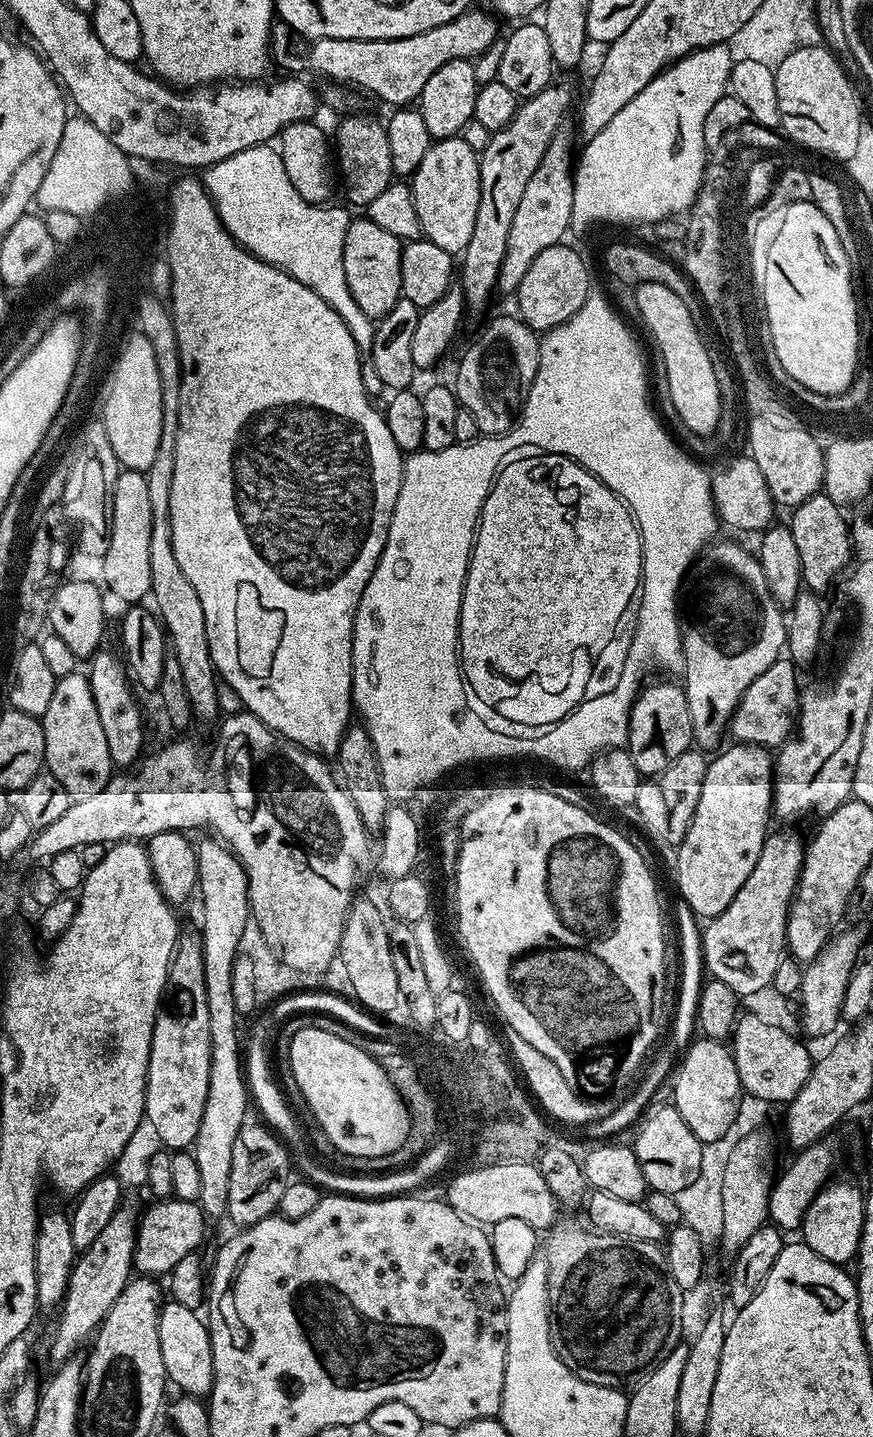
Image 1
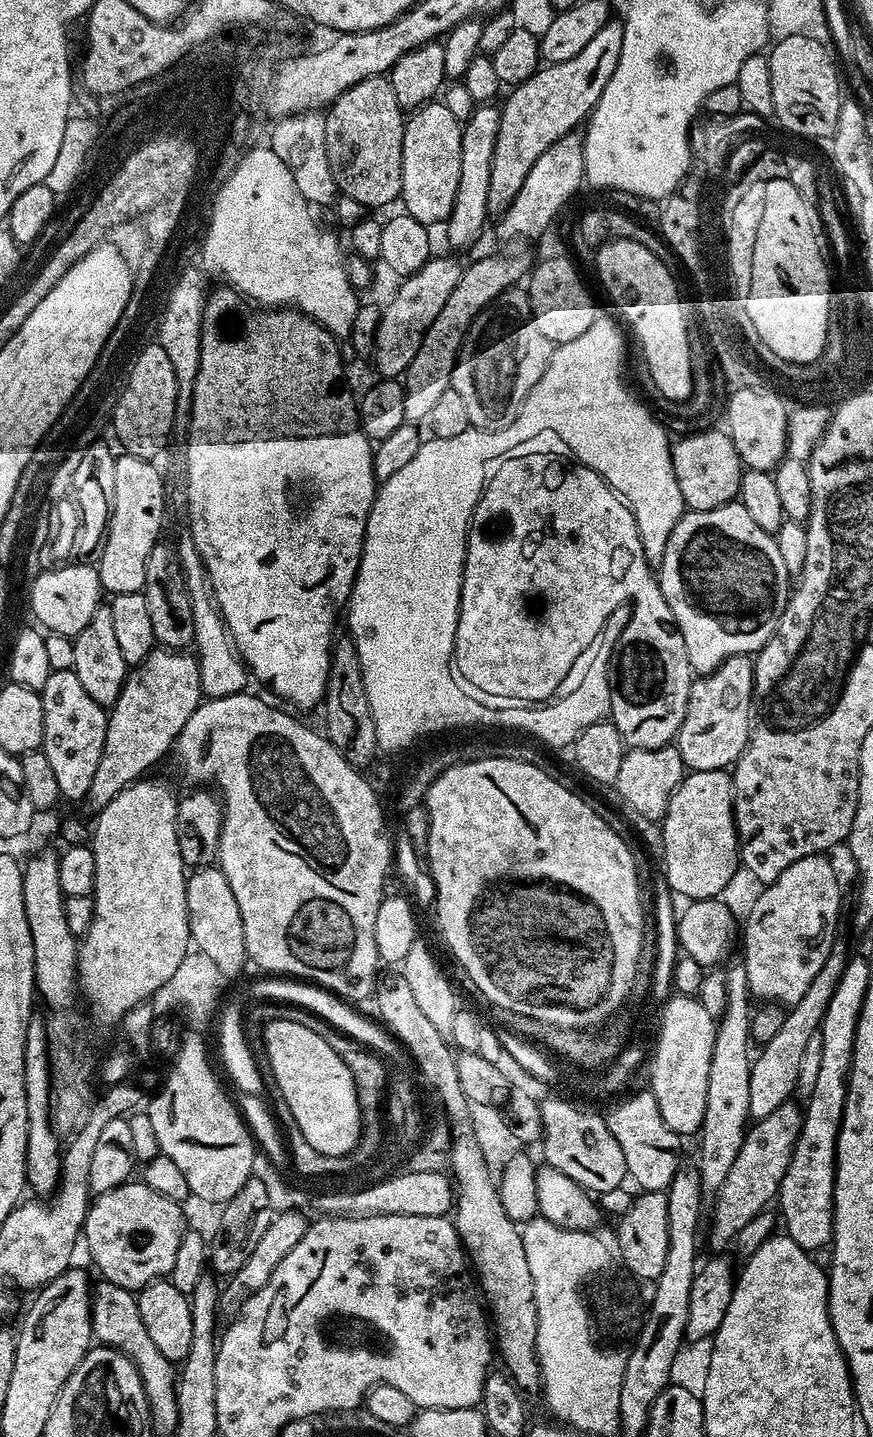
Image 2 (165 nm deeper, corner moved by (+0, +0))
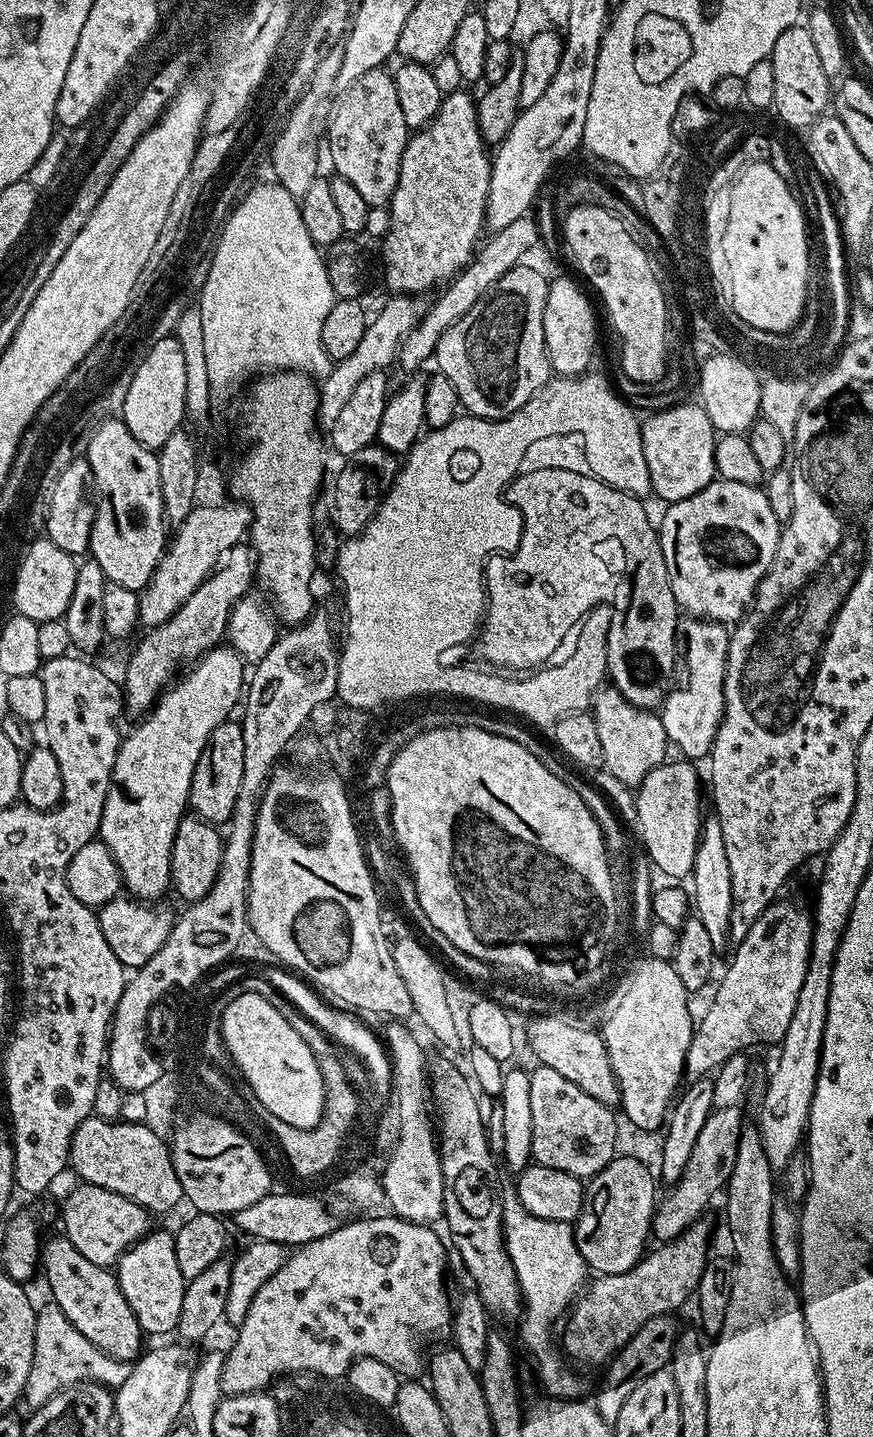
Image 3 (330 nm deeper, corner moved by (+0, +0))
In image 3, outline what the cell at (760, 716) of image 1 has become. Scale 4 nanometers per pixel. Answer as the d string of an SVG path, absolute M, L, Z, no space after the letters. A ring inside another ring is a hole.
M685 615L676 622L676 670L672 687L658 715L668 735L669 745L681 757L700 762L712 751L718 726L724 717L724 683L730 632L718 620L702 620Z

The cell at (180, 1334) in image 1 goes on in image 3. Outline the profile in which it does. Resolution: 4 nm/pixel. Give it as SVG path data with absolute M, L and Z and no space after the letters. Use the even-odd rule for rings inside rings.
M149 1231L120 1257L114 1271L122 1294L126 1294L126 1302L130 1302L130 1310L134 1310L134 1318L138 1318L141 1330L149 1337L175 1333L178 1318L182 1314L182 1294L186 1281L182 1270L178 1270L173 1233Z

